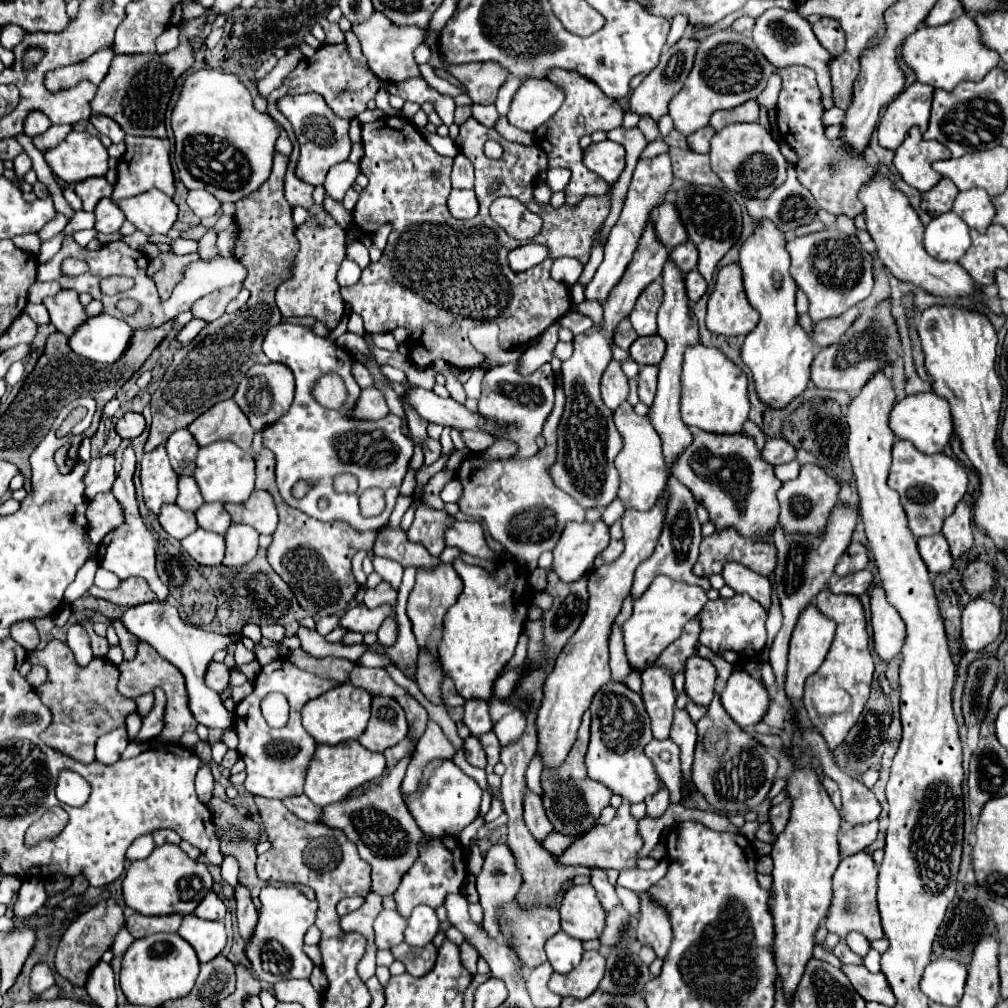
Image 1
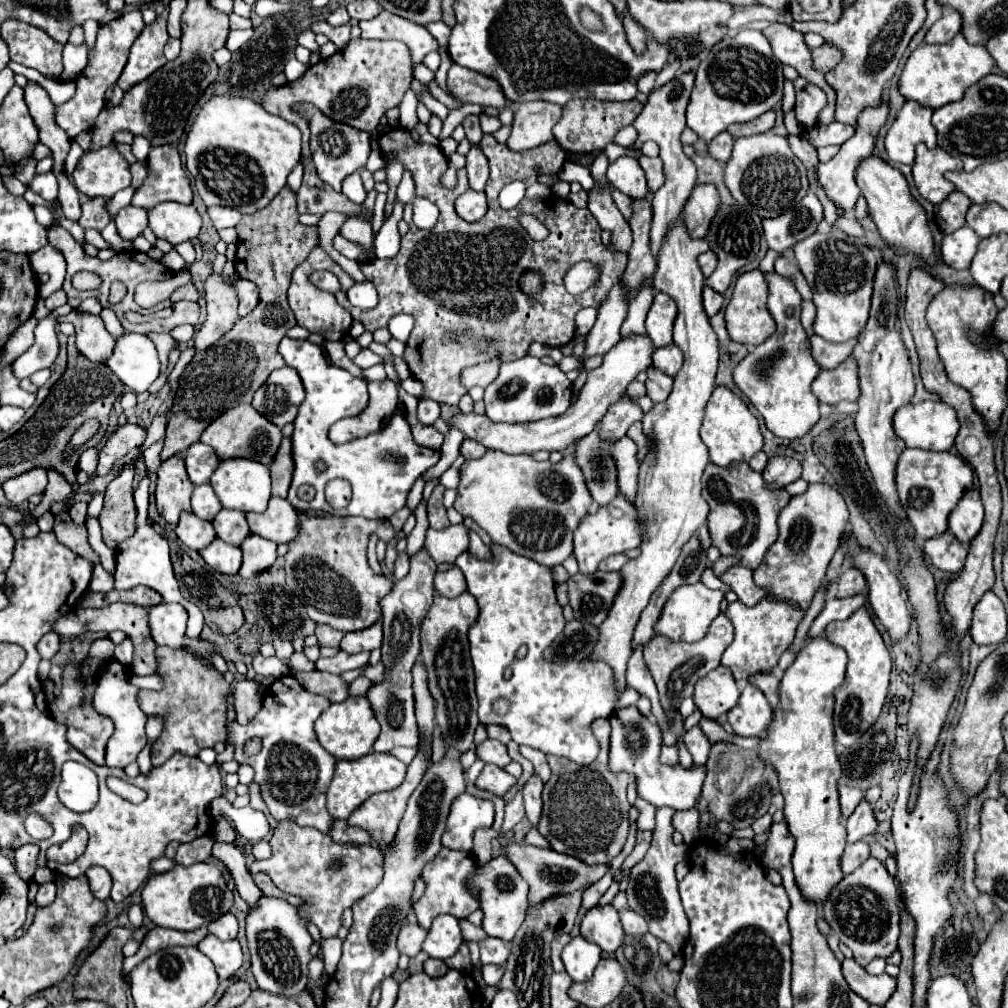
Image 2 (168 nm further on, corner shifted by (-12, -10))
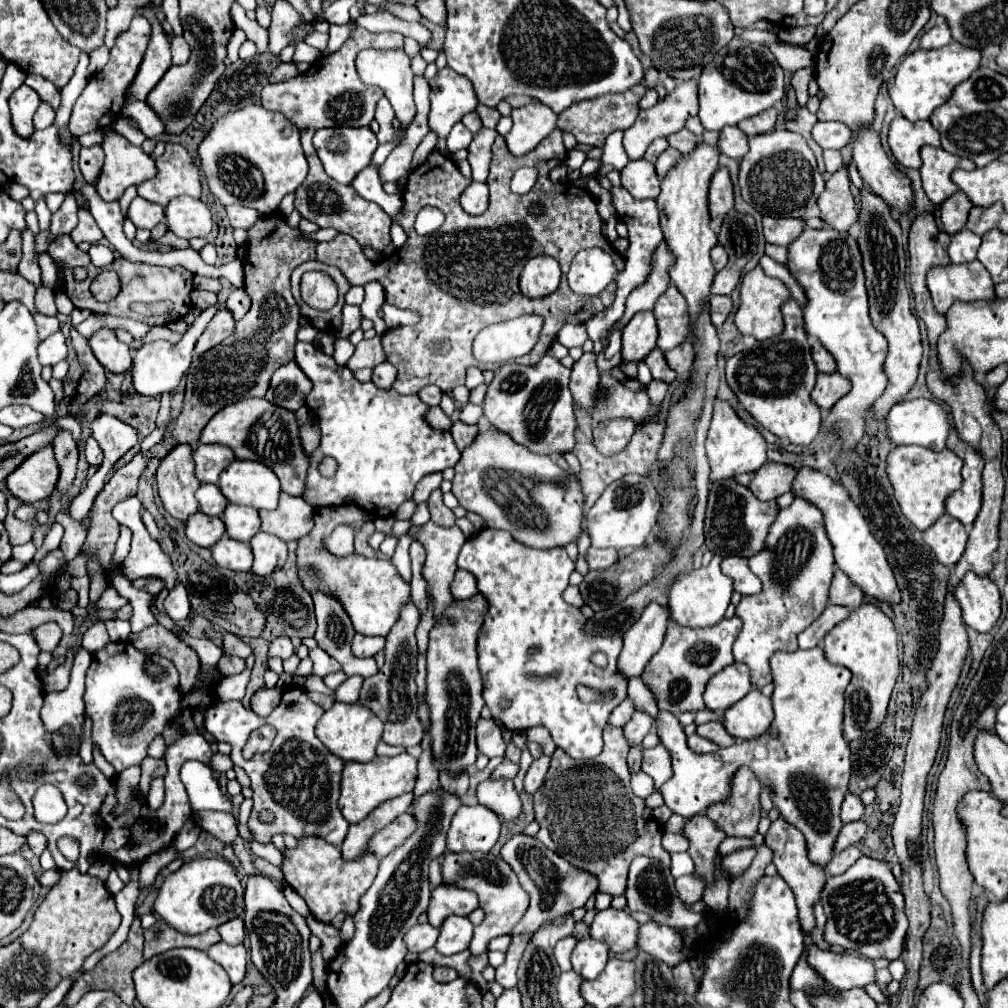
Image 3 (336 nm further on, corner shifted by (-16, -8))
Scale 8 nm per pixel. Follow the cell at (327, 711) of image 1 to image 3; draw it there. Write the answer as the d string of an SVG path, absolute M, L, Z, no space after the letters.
M336 702L330 710L322 714L322 718L316 724L316 736L322 740L322 744L338 758L344 762L354 760L354 762L368 762L376 756L376 744L382 738L382 728L384 724L380 718L376 718L366 706L356 704L344 704Z

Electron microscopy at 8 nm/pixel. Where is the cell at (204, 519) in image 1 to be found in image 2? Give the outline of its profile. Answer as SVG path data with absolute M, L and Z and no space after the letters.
M220 510L214 518L216 536L232 546L240 546L242 540L250 534L246 514L240 510Z

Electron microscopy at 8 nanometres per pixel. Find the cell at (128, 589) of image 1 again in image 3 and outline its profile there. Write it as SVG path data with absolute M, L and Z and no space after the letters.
M138 578L134 584L132 584L134 588L140 588L140 590L146 590L148 594L152 594L152 596L158 596L162 590L164 590L164 582L160 582L158 578Z

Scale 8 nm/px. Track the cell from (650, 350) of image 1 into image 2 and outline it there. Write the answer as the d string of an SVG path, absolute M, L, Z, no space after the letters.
M670 344L670 346L656 350L652 360L654 360L652 366L666 372L668 376L676 376L678 370L682 368L682 362L684 362L682 352L680 352L680 348L676 348L676 344Z

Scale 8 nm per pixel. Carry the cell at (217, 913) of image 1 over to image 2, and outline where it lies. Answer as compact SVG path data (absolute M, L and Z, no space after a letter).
M228 912L228 914L224 914L220 920L212 922L212 924L208 926L208 932L214 934L216 938L220 938L220 940L234 940L236 934L238 934L238 920L236 920L234 914Z

